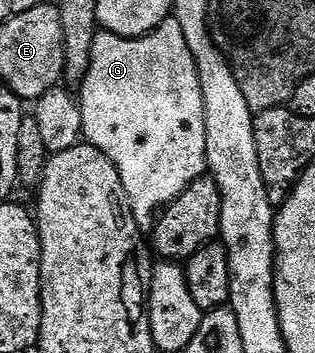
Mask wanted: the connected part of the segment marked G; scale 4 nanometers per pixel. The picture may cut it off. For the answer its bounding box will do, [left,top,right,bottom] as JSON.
[77,17,207,233]

